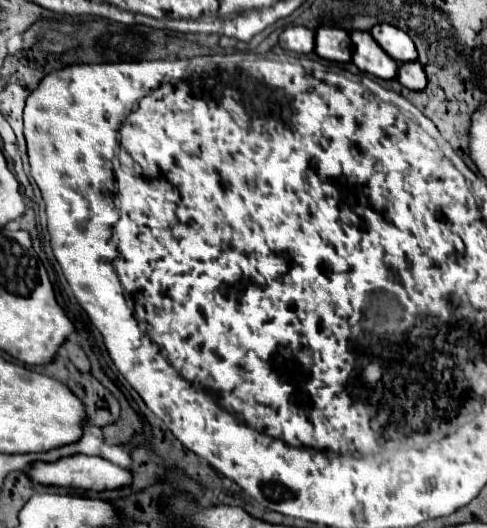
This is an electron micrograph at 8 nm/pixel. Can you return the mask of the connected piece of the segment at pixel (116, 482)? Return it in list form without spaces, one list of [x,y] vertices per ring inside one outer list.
[[[73,455],[73,457],[67,457],[67,459],[59,459],[55,463],[35,463],[27,473],[33,481],[43,483],[43,485],[81,487],[81,489],[93,489],[93,491],[119,489],[119,487],[131,485],[131,481],[133,481],[129,469],[113,465],[111,461],[107,461],[103,457],[87,457],[87,455]]]

